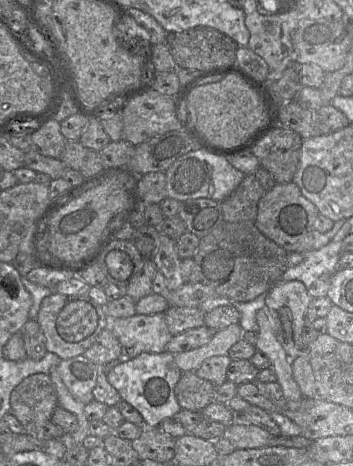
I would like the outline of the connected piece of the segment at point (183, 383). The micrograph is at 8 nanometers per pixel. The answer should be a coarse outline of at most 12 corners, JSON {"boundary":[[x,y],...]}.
{"boundary":[[182,372],[175,387],[181,409],[201,412],[217,388],[194,372]]}

